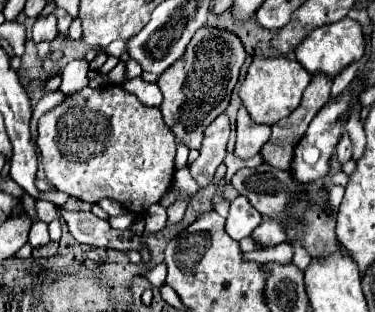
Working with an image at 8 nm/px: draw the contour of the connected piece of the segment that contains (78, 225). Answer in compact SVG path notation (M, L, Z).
M60 208L62 220L68 224L70 234L74 236L76 242L88 244L94 248L112 248L118 252L128 252L128 250L142 250L144 240L130 232L130 230L114 230L110 228L108 220L100 220L92 212L66 212Z

